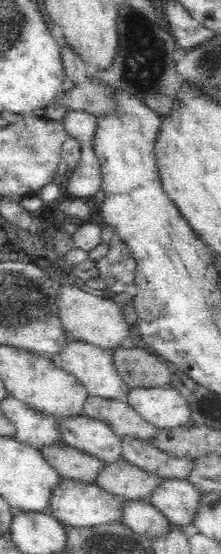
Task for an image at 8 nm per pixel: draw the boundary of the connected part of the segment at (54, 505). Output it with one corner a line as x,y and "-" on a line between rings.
60,477
52,488
48,511
62,524
93,527
102,523
121,521
121,502
95,482
84,482

